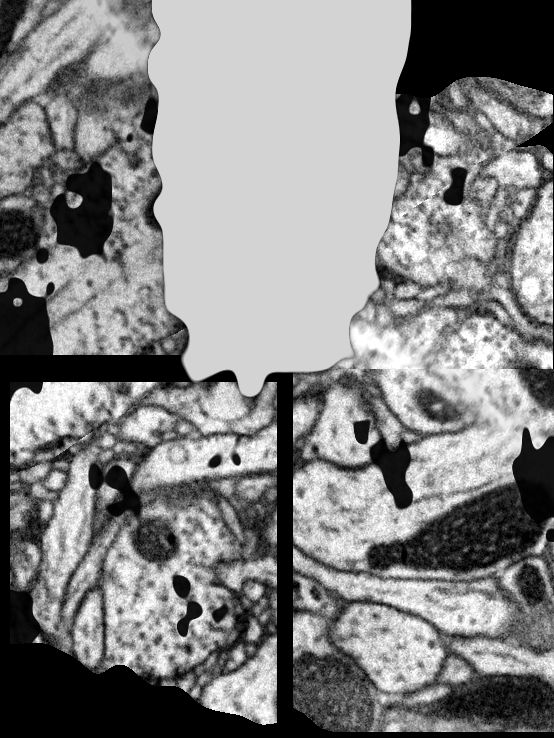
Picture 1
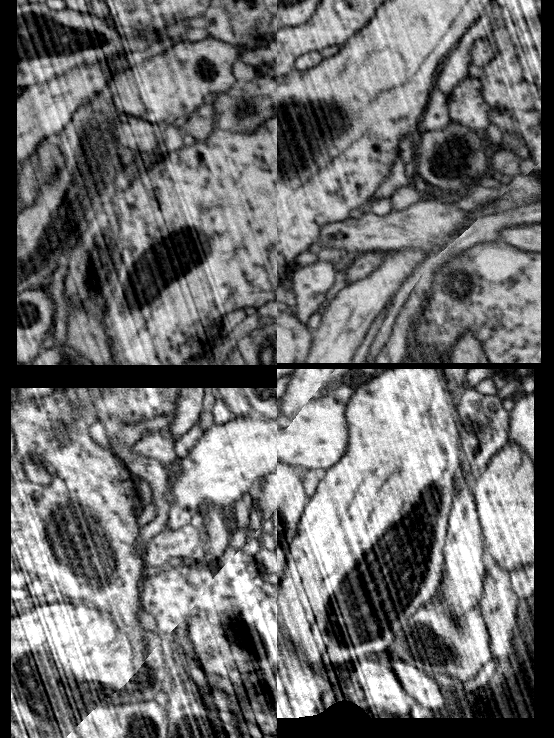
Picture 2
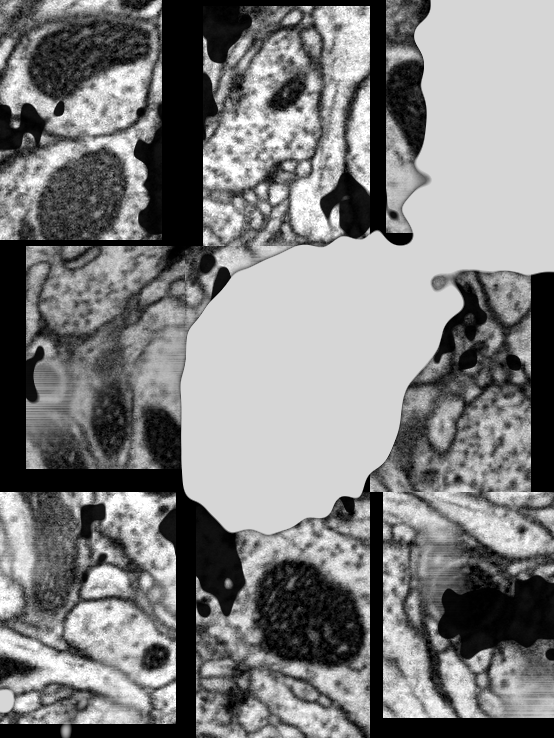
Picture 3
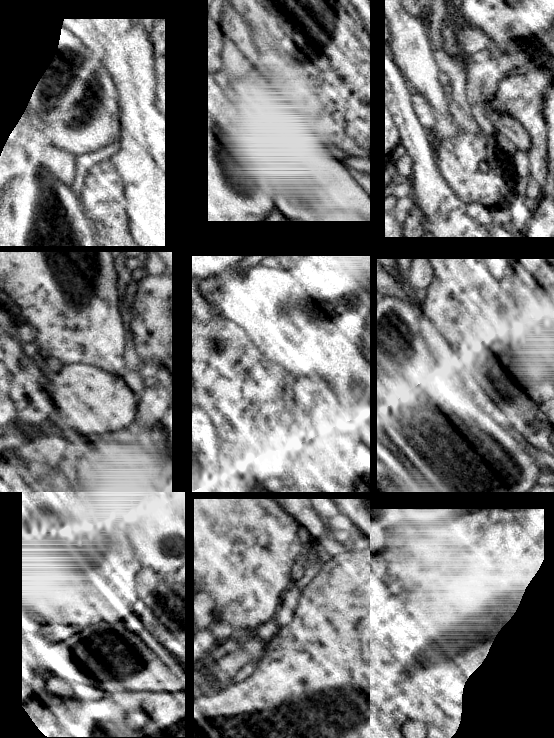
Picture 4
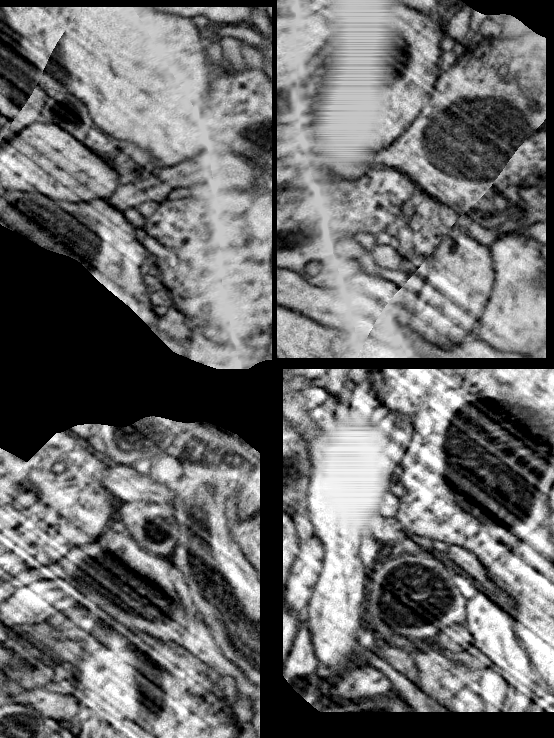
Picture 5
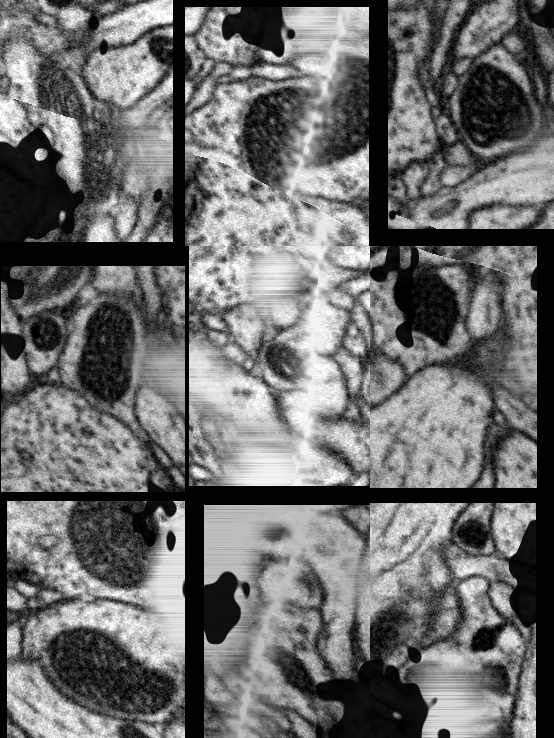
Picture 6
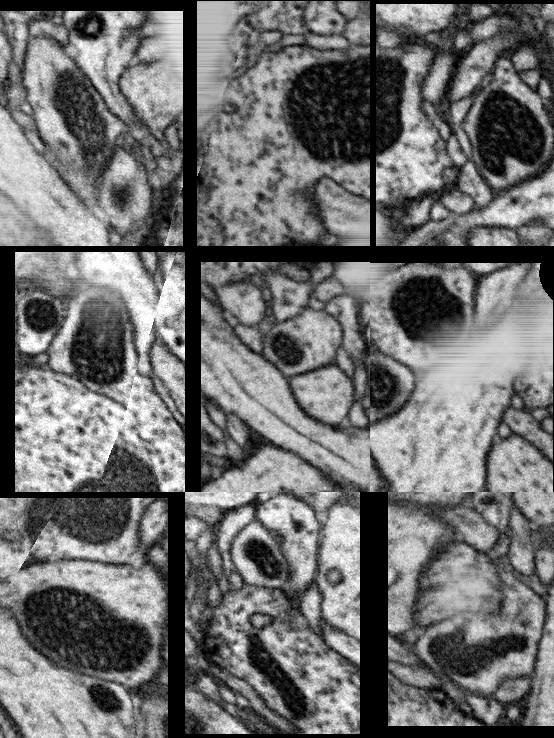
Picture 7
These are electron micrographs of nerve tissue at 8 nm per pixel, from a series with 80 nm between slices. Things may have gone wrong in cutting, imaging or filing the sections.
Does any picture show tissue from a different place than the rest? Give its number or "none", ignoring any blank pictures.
4

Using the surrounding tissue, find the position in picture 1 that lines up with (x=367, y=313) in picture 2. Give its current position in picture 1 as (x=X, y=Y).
(x=169, y=481)

